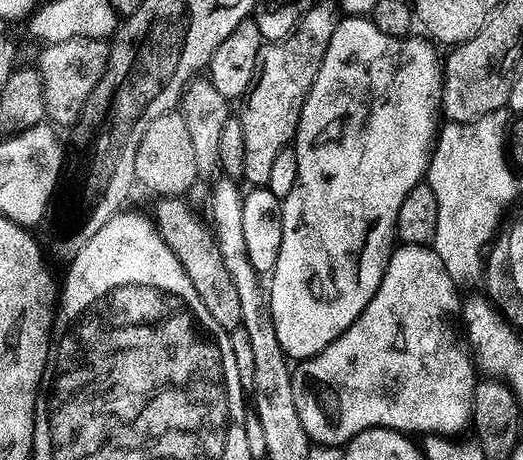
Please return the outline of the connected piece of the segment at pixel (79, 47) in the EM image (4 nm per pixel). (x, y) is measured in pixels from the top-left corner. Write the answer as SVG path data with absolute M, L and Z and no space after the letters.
M74 37L48 45L42 51L44 53L40 55L37 63L45 83L47 117L56 126L74 126L83 114L88 101L91 100L93 87L97 87L103 72L107 70L108 42L98 37Z

